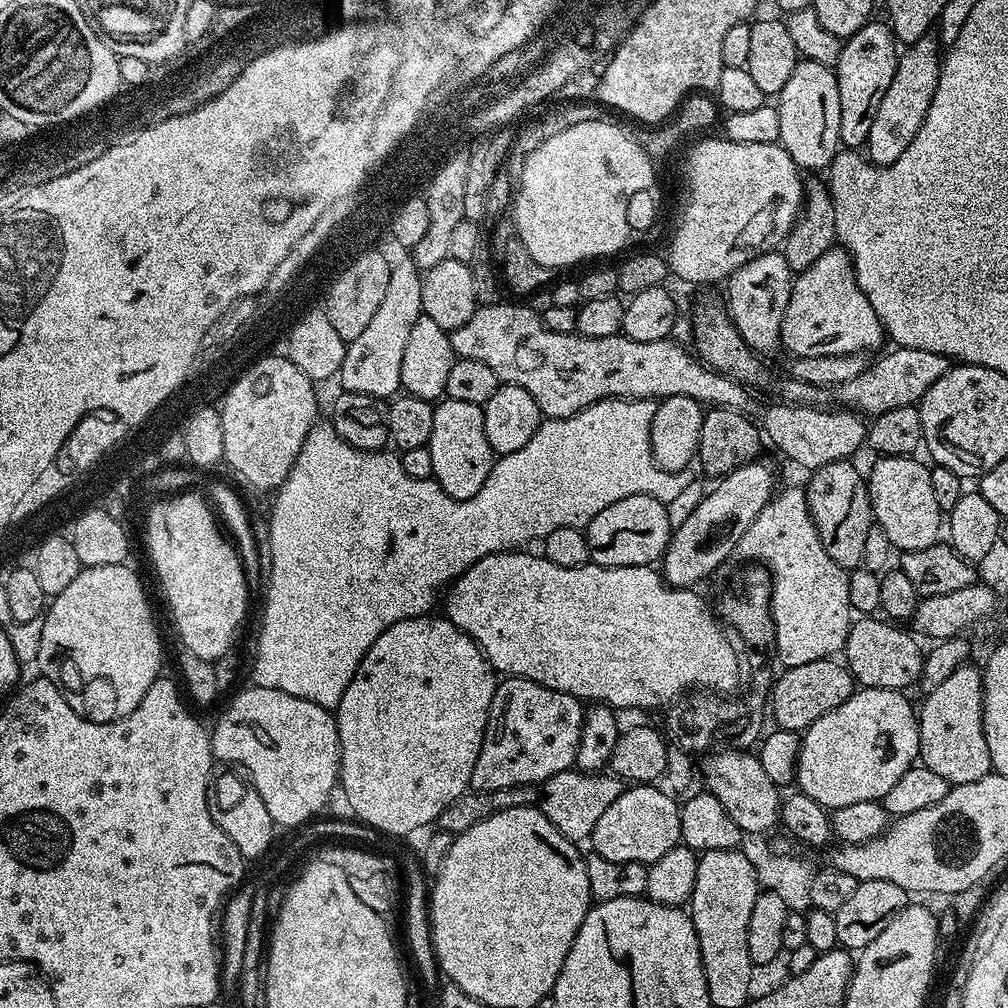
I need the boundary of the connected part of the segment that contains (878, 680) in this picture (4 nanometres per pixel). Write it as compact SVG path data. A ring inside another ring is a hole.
M876 618L853 619L852 629L842 649L843 659L848 671L852 673L853 681L866 688L908 690L911 684L915 685L919 681L920 671L924 668L926 652L923 647L920 649L921 641L911 631L903 632L900 629L903 627L887 619L872 619Z

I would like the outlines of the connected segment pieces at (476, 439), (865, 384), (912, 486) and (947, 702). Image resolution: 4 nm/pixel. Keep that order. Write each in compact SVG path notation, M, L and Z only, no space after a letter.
M441 399L434 407L434 430L430 430L426 447L434 461L432 475L435 483L439 484L441 492L445 492L449 500L472 500L474 494L482 490L482 482L486 482L494 463L494 453L490 442L486 442L481 405Z
M913 348L891 349L877 364L869 363L858 378L850 378L850 382L839 385L839 403L843 407L871 418L886 414L886 410L895 410L898 406L919 405L921 398L946 374L950 367L948 357L934 354L934 350L914 350Z
M915 455L882 456L866 472L875 527L886 530L886 538L890 538L893 549L900 552L929 548L942 536L942 513L930 483L932 468L916 459Z
M965 662L960 668L955 668L937 688L927 693L924 705L919 705L918 719L920 722L920 754L919 763L925 768L934 770L946 778L950 786L978 782L978 778L992 772L990 750L986 750L986 734L984 733L984 677L979 667L971 668L971 663Z

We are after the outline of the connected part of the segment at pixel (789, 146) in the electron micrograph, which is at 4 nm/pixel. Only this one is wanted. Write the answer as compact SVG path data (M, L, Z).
M801 59L794 66L794 74L786 81L786 86L778 93L778 101L775 105L780 123L779 145L786 149L796 167L801 170L807 168L827 169L836 156L840 143L840 123L842 122L842 106L838 102L838 82L835 71L829 65L819 64L813 60Z

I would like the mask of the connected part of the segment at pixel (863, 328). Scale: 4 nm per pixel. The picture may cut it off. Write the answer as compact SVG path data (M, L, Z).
M843 247L826 250L818 262L793 279L780 327L781 345L788 347L793 357L864 354L867 348L876 348L883 340L886 340L884 323L874 314L870 298L862 294L852 269L852 257Z

